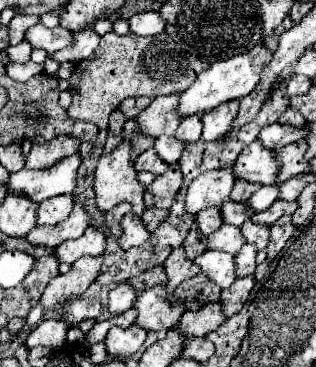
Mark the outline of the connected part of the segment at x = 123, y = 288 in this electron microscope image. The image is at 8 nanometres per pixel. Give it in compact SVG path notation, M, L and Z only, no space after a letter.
M126 282L124 284L118 284L116 288L112 288L110 292L108 292L108 312L112 314L112 316L118 316L118 314L122 314L124 310L128 310L132 304L134 304L134 300L136 300L136 292L132 290L132 286L128 286Z

